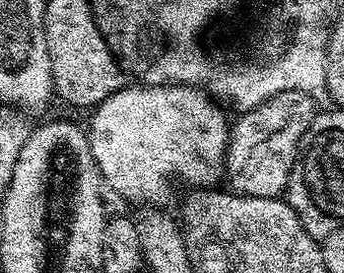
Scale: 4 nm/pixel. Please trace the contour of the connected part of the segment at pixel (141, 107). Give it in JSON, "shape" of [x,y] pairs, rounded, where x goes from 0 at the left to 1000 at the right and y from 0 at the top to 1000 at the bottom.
{"shape":[[[576,311],[360,319],[262,410],[265,465],[250,469],[270,590],[314,689],[349,700],[381,744],[474,751],[497,714],[497,656],[547,670],[555,692],[613,692],[654,626],[666,432],[616,352]]]}

